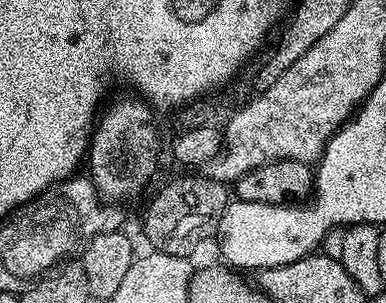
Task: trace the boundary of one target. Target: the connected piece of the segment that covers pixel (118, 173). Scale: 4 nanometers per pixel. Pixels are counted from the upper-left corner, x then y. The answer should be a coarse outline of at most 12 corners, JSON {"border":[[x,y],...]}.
{"border":[[149,101],[99,113],[86,153],[93,186],[117,206],[156,172]]}

